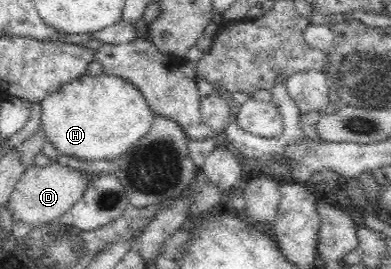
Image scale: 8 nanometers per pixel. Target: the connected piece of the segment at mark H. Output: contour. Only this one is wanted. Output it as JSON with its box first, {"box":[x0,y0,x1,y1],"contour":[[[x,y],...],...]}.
{"box":[40,74,154,162],"contour":[[[101,74],[84,75],[62,86],[56,93],[41,101],[40,128],[61,155],[82,162],[108,160],[116,162],[152,127],[154,112],[132,82]]]}

